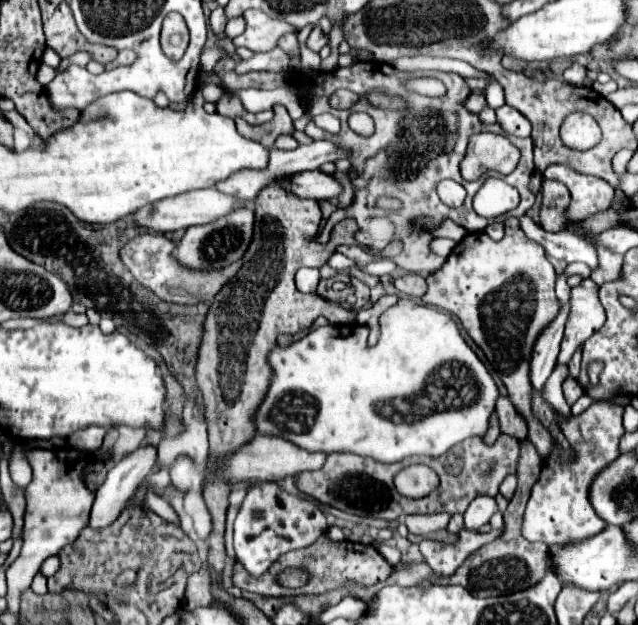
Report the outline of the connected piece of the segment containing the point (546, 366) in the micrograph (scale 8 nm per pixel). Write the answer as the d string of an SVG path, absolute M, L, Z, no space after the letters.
M566 305L560 315L540 333L534 351L532 351L532 361L530 361L530 381L536 391L540 391L546 383L546 379L552 375L556 367L556 359L560 353L560 341L564 337L564 325L568 317L570 305Z

